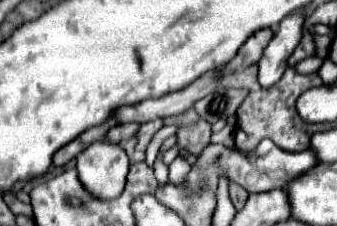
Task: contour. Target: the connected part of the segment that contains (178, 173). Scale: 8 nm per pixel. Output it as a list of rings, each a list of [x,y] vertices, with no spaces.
[[[175,158],[173,164],[169,166],[169,182],[175,184],[175,186],[183,186],[187,182],[187,174],[189,174],[191,166],[181,160],[181,158]]]

